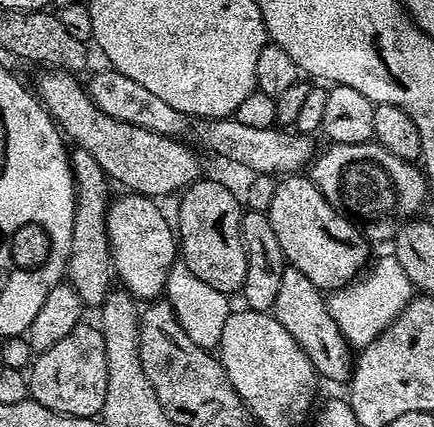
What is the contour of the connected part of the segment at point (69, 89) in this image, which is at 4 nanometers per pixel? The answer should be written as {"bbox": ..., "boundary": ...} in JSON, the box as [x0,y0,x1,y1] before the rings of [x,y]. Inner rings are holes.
{"bbox":[36,70,199,198],"boundary":[[[61,70],[43,72],[46,73],[39,78],[38,88],[36,87],[36,94],[43,107],[59,129],[71,141],[75,140],[73,143],[77,147],[88,150],[88,154],[100,162],[107,177],[115,185],[123,184],[126,187],[123,189],[139,196],[159,198],[158,196],[170,196],[174,191],[177,193],[185,190],[199,179],[199,153],[189,143],[161,136],[128,122],[120,122],[116,118],[108,118],[108,114],[104,114],[104,110],[92,102],[83,81],[78,81],[79,77],[75,73]]]}

